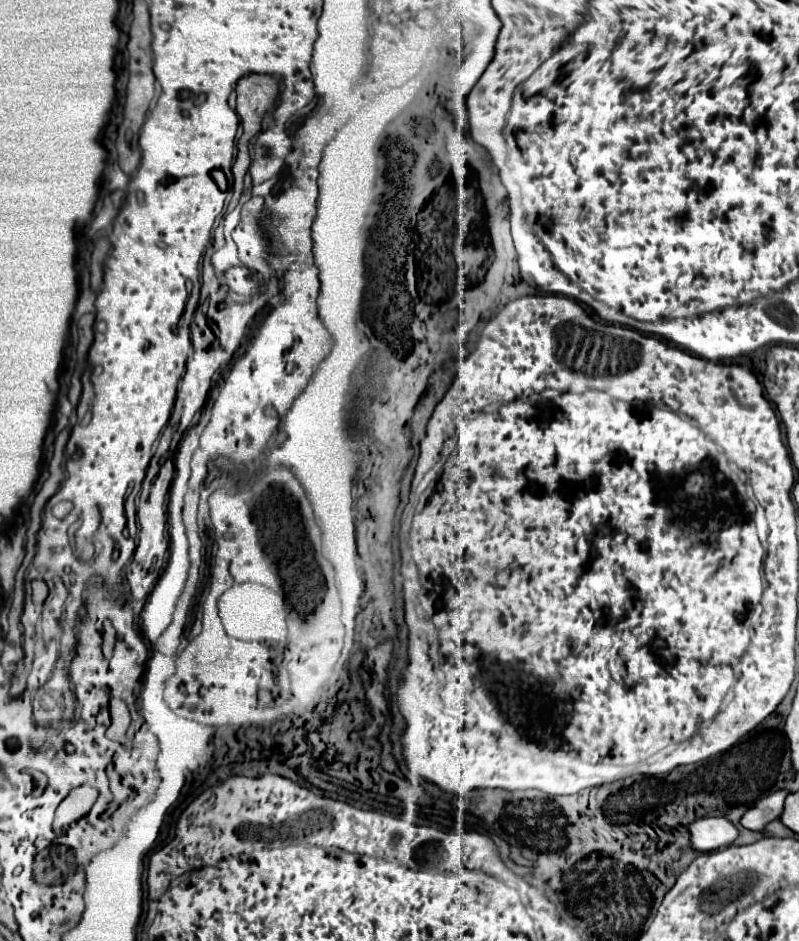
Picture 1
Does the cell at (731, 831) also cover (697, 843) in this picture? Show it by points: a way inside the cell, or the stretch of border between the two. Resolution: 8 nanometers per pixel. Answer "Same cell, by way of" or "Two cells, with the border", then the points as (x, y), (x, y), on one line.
Same cell, by way of (714, 834)

